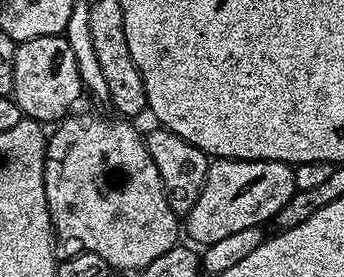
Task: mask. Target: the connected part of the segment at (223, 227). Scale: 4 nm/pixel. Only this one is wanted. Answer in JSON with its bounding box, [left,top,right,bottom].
[186,158,296,248]

